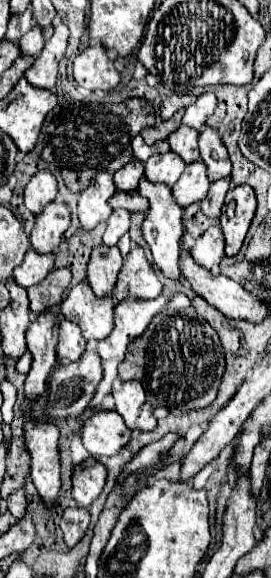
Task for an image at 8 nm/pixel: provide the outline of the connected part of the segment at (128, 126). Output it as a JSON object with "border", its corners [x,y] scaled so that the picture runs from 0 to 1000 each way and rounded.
{"border":[[[225,168],[203,192],[166,202],[144,247],[159,247],[151,275],[218,289],[232,313],[262,334],[299,334],[373,296],[439,296],[491,275],[483,240],[520,223],[572,216],[572,189],[535,171],[469,171],[454,178],[314,178],[299,171]]]}

